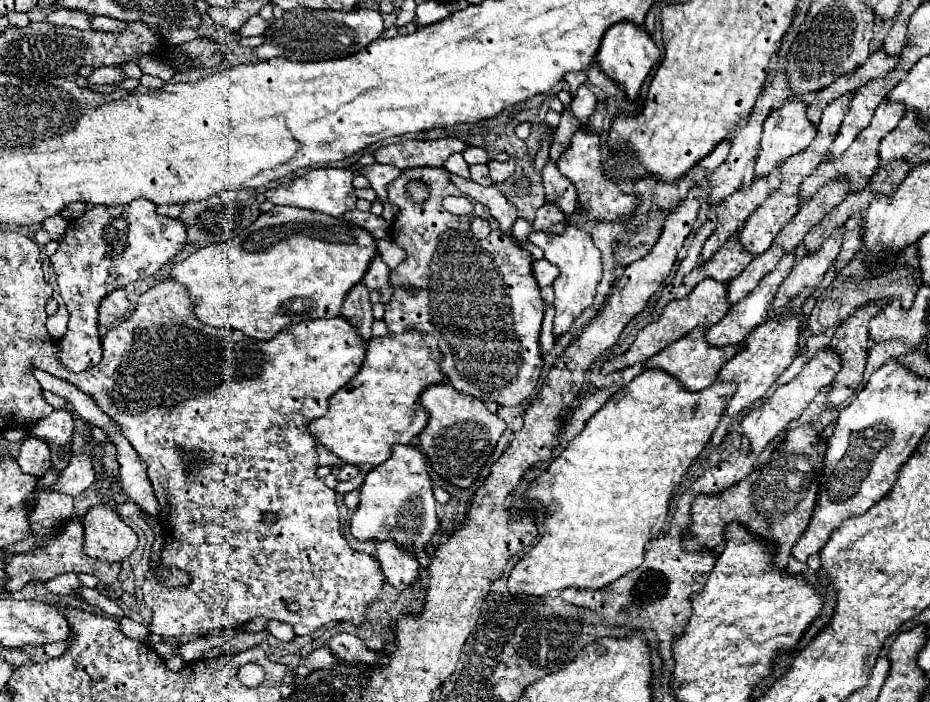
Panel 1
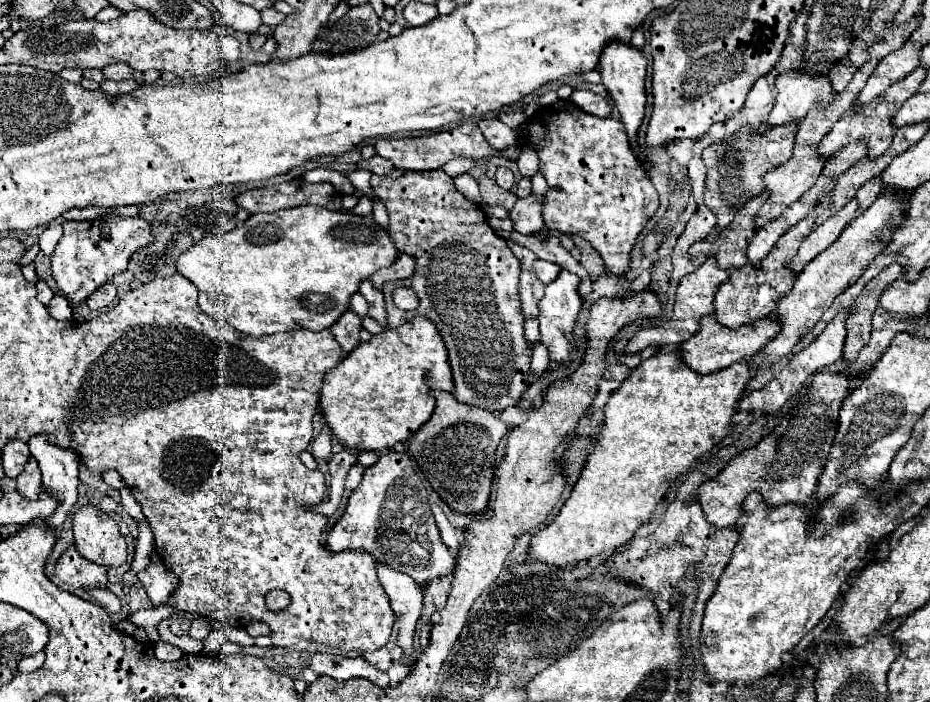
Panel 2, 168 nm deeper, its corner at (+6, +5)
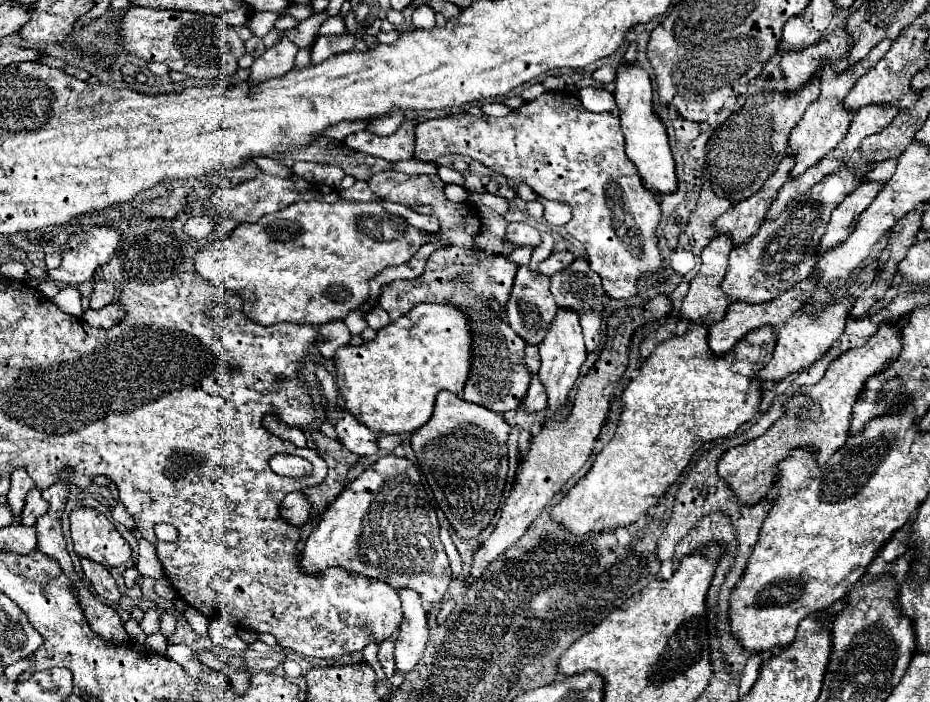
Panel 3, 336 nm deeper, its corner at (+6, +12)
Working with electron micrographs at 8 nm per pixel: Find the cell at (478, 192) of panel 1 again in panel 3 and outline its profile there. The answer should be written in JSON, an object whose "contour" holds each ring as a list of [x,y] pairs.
{"contour":[[[528,266],[518,268],[514,288],[512,288],[510,300],[506,304],[506,318],[508,318],[510,326],[514,328],[514,332],[518,332],[518,336],[522,336],[528,344],[542,342],[542,336],[546,336],[546,328],[550,326],[550,320],[554,318],[554,312],[558,308],[548,286],[550,286],[548,276],[544,276],[540,272],[532,272]]]}

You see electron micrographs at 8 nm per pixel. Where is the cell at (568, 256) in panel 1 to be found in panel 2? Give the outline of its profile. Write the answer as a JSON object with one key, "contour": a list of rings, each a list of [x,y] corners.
{"contour":[[[562,271],[558,275],[556,281],[552,281],[550,285],[546,285],[546,293],[540,299],[538,307],[540,307],[540,335],[542,335],[542,343],[546,345],[548,353],[550,353],[550,369],[558,369],[562,365],[568,365],[570,361],[576,359],[576,341],[574,341],[574,325],[578,319],[578,313],[582,309],[582,299],[578,295],[578,283],[580,277],[568,271]]]}

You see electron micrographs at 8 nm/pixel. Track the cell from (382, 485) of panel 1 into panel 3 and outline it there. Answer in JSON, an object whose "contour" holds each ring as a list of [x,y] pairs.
{"contour":[[[398,456],[378,458],[338,494],[308,536],[300,564],[306,572],[322,572],[330,566],[342,566],[348,572],[382,580],[392,588],[412,588],[422,596],[426,606],[440,602],[452,580],[450,562],[438,538],[438,518],[434,516],[434,506],[422,486],[418,468],[408,458]]]}

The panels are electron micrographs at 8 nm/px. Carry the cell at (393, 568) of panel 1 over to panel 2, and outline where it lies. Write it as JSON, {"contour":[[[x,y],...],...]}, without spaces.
{"contour":[[[378,563],[378,579],[388,593],[390,607],[396,609],[396,619],[398,619],[398,639],[396,645],[400,647],[410,647],[404,649],[406,653],[414,652],[414,634],[416,623],[422,613],[422,589],[414,583],[404,573],[388,569],[384,563]]]}

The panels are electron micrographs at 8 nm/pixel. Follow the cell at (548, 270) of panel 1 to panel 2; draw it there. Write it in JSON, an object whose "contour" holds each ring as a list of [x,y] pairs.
{"contour":[[[538,259],[538,261],[534,263],[534,271],[536,271],[536,275],[538,275],[538,279],[540,279],[542,283],[552,283],[552,281],[558,277],[560,267],[554,265],[554,263],[548,263],[548,261]]]}

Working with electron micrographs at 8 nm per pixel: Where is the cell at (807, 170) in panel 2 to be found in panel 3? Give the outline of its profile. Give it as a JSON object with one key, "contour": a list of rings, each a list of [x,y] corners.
{"contour":[[[882,40],[882,44],[878,44],[878,48],[874,48],[874,52],[870,52],[870,56],[866,56],[866,60],[862,60],[862,64],[854,64],[854,68],[848,68],[846,72],[842,72],[842,76],[834,76],[834,72],[830,72],[830,68],[822,70],[818,100],[806,110],[800,124],[788,136],[788,148],[790,148],[790,154],[794,156],[794,168],[790,172],[790,178],[798,178],[802,172],[806,172],[810,166],[814,166],[818,160],[822,160],[826,154],[830,154],[840,144],[840,140],[846,136],[846,130],[848,130],[850,118],[852,118],[850,112],[842,112],[842,100],[844,100],[846,92],[850,92],[850,88],[856,84],[856,80],[860,76],[864,76],[888,52],[890,46],[892,46],[890,40]]]}

